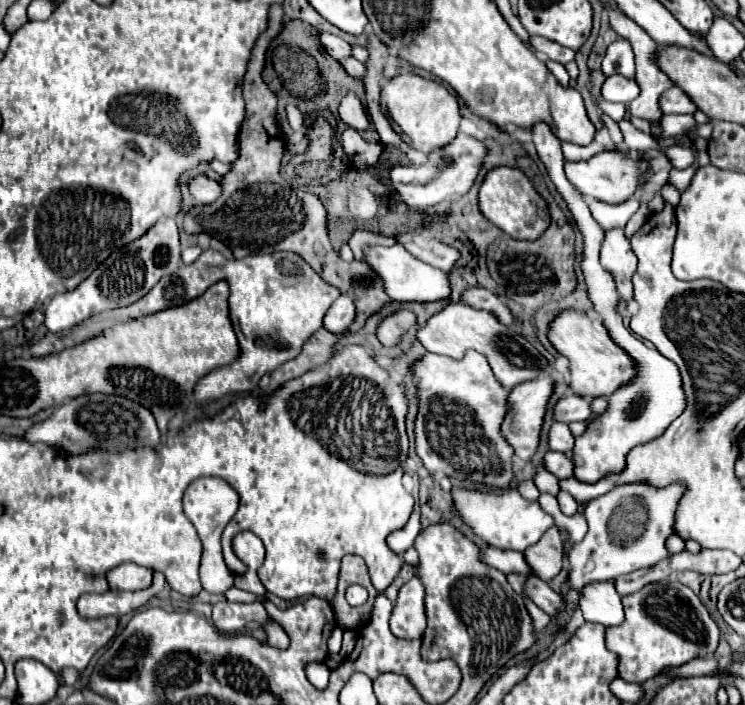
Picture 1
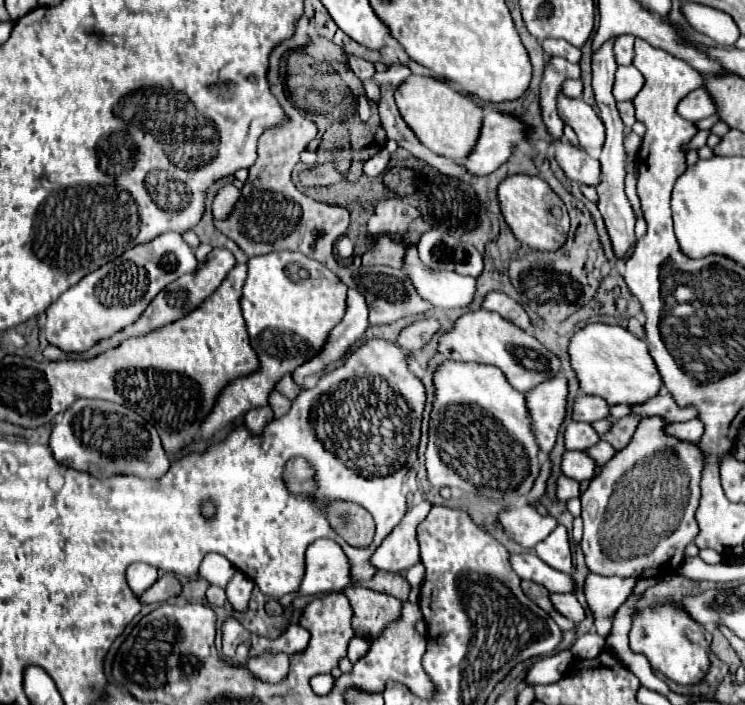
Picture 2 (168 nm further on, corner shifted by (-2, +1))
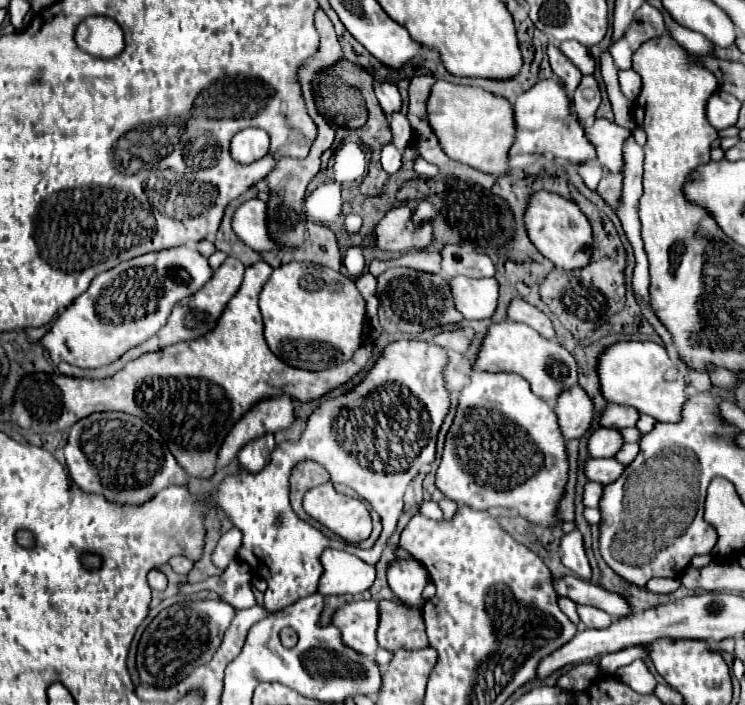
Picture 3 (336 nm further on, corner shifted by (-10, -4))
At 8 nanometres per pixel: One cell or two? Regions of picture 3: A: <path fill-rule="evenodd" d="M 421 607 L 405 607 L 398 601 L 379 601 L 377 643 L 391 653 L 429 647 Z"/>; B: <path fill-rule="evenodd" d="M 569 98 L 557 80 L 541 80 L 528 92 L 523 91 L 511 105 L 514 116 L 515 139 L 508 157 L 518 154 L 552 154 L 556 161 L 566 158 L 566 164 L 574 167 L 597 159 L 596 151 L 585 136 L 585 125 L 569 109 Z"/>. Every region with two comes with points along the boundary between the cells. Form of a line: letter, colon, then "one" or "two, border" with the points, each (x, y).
A: one
B: one

